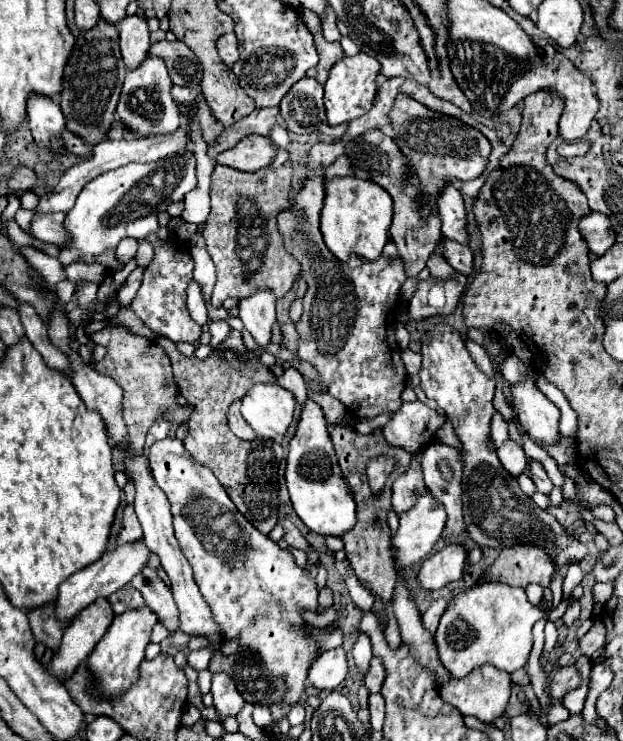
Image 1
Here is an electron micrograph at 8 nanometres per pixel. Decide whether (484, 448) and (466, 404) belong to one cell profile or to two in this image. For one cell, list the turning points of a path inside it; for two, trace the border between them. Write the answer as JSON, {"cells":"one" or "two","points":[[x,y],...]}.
{"cells":"one","points":[[472,424]]}

